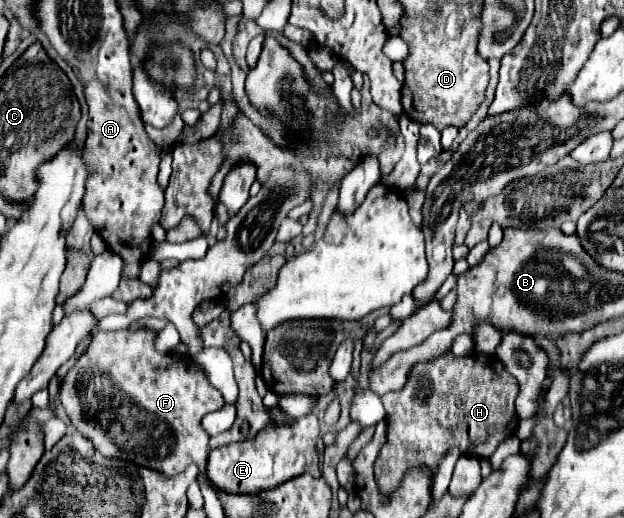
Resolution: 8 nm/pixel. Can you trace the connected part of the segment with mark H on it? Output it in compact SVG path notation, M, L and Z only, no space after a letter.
M444 352L436 360L414 364L404 388L400 392L388 392L382 398L388 422L388 442L384 444L374 464L374 474L380 492L388 494L394 488L398 488L404 472L412 466L426 464L436 470L438 462L446 456L450 446L460 446L464 450L468 448L472 452L478 442L502 442L518 422L514 410L516 396L518 396L516 378L504 370L504 366L496 356L488 354L454 356L452 352Z

